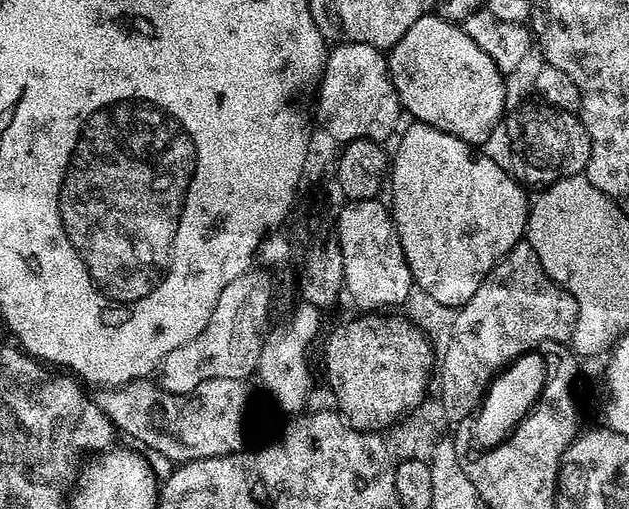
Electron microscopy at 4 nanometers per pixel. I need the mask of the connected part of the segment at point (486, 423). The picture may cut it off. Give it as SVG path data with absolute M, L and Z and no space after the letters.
M539 351L525 352L506 366L486 388L486 393L482 398L481 406L477 409L473 417L473 431L471 430L472 438L475 443L479 443L479 447L488 449L497 447L502 440L509 437L510 433L525 418L527 413L531 411L533 404L536 403L538 396L541 395L542 385L545 383L545 358Z

